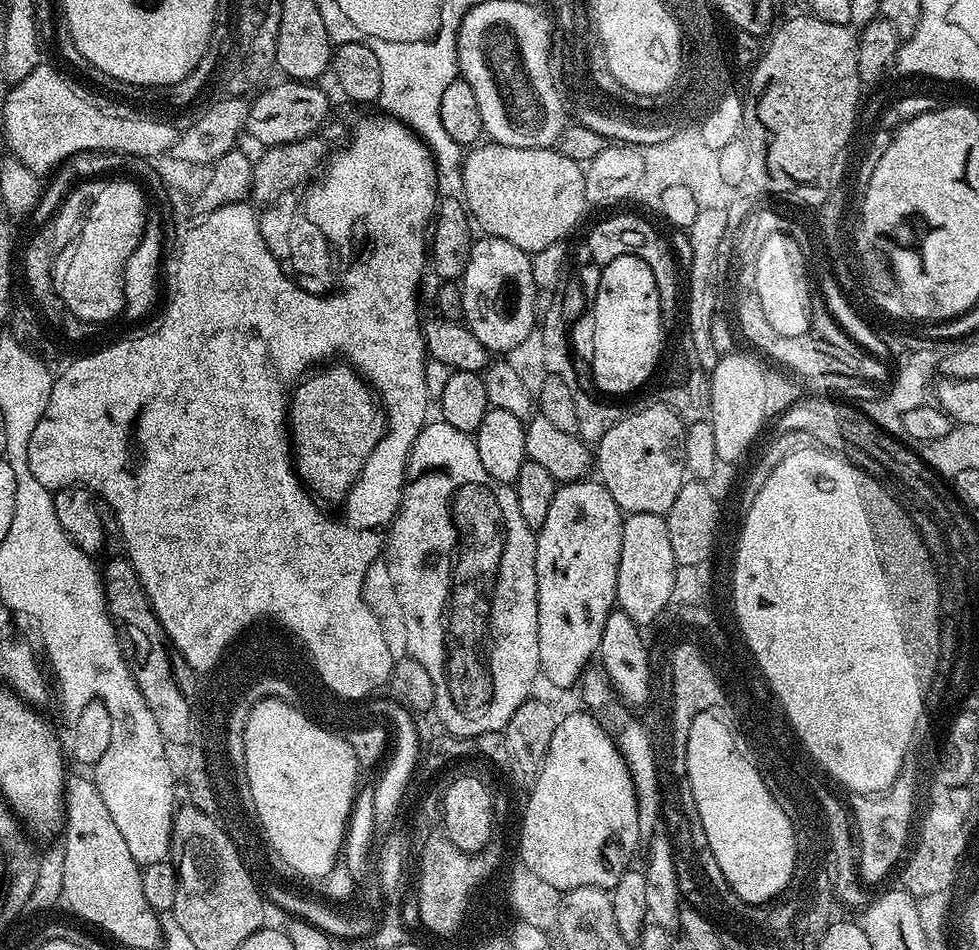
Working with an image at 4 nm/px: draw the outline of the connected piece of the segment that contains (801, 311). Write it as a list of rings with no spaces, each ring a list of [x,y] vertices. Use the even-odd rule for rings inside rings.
[[[772,233],[765,237],[757,251],[755,277],[758,302],[762,302],[762,314],[766,314],[766,322],[770,322],[770,326],[778,330],[778,334],[801,336],[812,325],[814,288],[806,282],[803,255],[804,251],[799,243],[786,233]]]

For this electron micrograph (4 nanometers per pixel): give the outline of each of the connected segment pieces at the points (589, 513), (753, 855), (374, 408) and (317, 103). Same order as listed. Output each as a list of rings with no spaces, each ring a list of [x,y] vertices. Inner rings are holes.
[[[590,479],[561,483],[550,502],[550,514],[546,514],[546,522],[542,522],[542,526],[535,533],[538,658],[543,679],[548,679],[556,688],[568,688],[575,680],[577,683],[583,677],[600,651],[606,618],[617,607],[616,583],[625,517],[621,509],[617,508],[610,490],[606,490],[599,479]]]
[[[715,711],[698,713],[691,722],[686,742],[686,766],[690,790],[702,818],[702,830],[706,830],[706,842],[710,850],[714,850],[715,861],[724,864],[722,874],[726,882],[745,905],[767,905],[789,884],[788,874],[793,873],[797,865],[796,832],[790,818],[767,788],[759,769],[747,760],[736,737]]]
[[[332,362],[317,367],[295,385],[290,396],[286,423],[290,429],[290,451],[294,457],[296,475],[313,497],[334,504],[343,501],[353,484],[359,480],[366,466],[366,458],[370,458],[382,438],[386,416],[377,393],[364,377],[347,362]]]
[[[285,79],[284,84],[265,87],[256,101],[248,104],[246,132],[264,146],[294,143],[308,137],[315,137],[319,128],[328,120],[330,101],[324,88],[315,83]]]

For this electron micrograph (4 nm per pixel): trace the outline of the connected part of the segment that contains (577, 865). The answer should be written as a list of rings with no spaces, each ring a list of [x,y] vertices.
[[[588,710],[584,712],[572,712],[569,716],[561,715],[556,722],[554,738],[550,738],[550,750],[546,750],[546,758],[542,762],[540,772],[536,775],[536,785],[527,793],[528,805],[524,808],[524,825],[520,828],[520,856],[523,867],[534,870],[542,882],[550,882],[550,886],[559,888],[561,893],[569,892],[572,888],[603,888],[610,890],[622,878],[622,874],[628,871],[633,863],[632,855],[636,852],[636,847],[642,843],[640,827],[638,826],[638,802],[636,801],[636,791],[630,770],[624,761],[624,755],[613,737],[608,736],[608,732],[595,720],[593,713]]]

